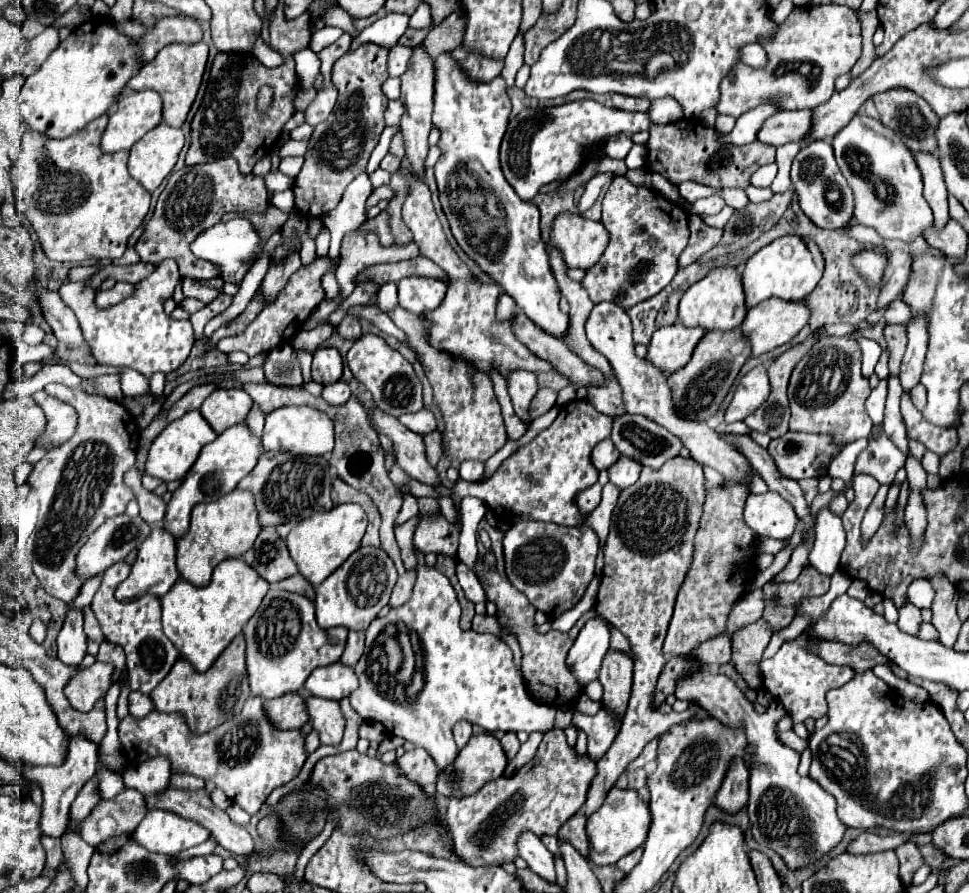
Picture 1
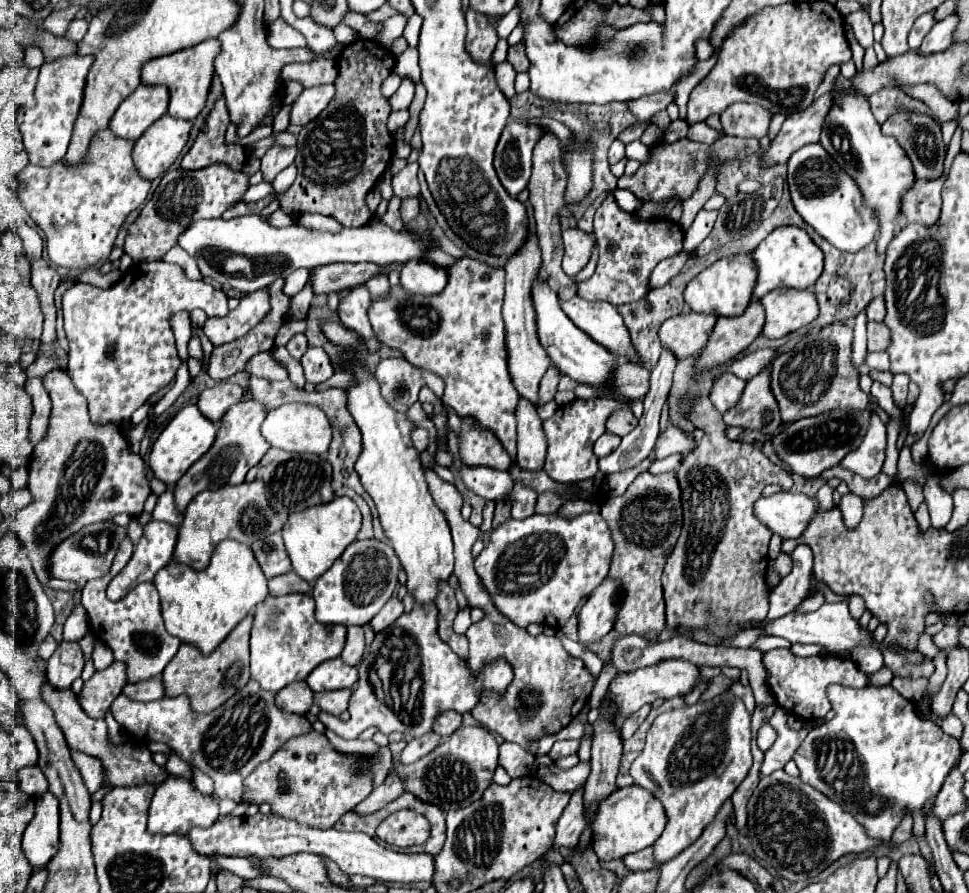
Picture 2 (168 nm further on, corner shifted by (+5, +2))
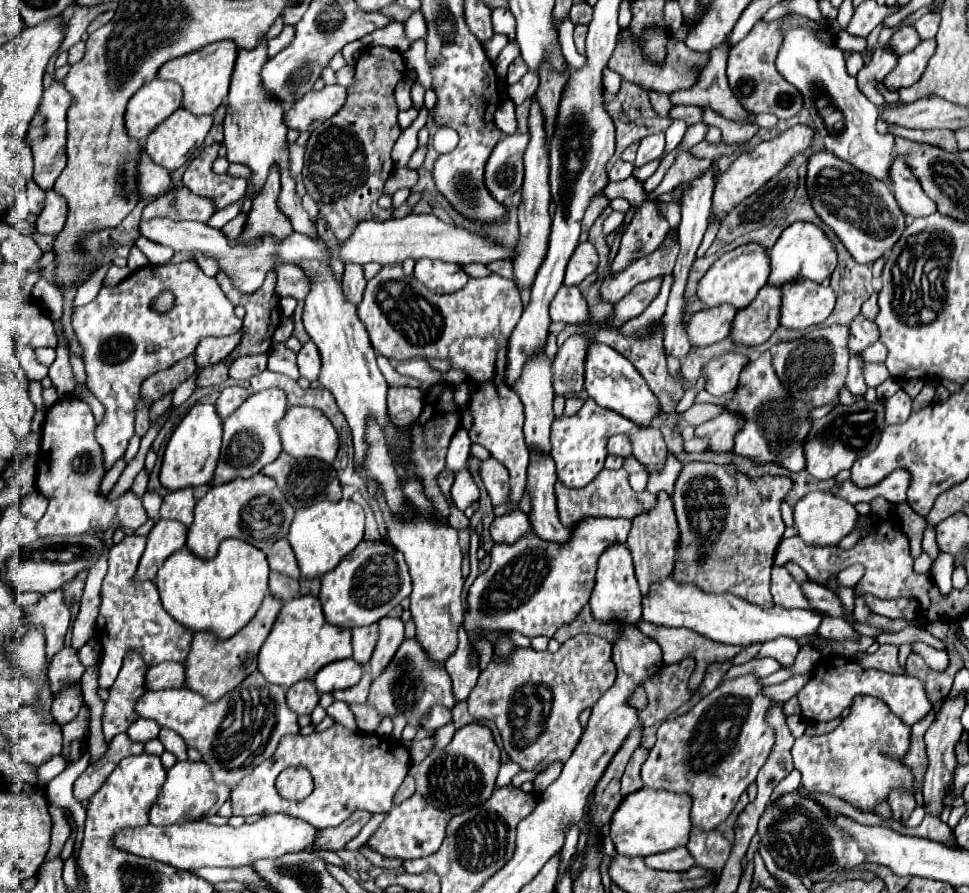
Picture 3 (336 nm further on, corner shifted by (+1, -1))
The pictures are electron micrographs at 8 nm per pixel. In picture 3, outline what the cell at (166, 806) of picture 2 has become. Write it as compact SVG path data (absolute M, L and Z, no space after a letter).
M178 761L166 777L166 783L148 811L150 823L168 825L168 823L188 823L198 821L206 815L216 815L216 811L230 797L230 787L226 783L216 783L212 771L204 761Z

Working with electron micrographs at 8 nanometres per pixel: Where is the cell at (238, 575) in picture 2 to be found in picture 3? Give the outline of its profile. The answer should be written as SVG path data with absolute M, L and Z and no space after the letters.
M226 539L220 543L214 559L200 559L188 547L172 553L158 569L156 585L164 609L178 623L194 631L216 633L218 639L228 639L256 615L268 593L268 573L266 555L260 549L240 539Z

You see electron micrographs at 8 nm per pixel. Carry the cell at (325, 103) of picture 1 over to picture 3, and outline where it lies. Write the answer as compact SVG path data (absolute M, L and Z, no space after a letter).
M326 85L322 91L308 91L298 103L284 113L284 125L298 131L314 131L320 123L336 115L346 103L346 89Z

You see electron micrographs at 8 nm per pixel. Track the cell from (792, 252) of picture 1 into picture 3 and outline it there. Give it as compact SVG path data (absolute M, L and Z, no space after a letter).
M804 221L804 223L792 223L782 231L780 239L770 249L770 259L772 259L772 273L768 279L770 285L784 285L786 281L800 277L824 283L836 267L836 249L820 227Z

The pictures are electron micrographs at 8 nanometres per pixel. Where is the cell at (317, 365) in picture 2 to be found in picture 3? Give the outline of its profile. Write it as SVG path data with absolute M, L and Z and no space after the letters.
M312 341L304 343L302 349L298 351L298 369L300 375L306 377L308 381L316 381L320 375L320 353Z

